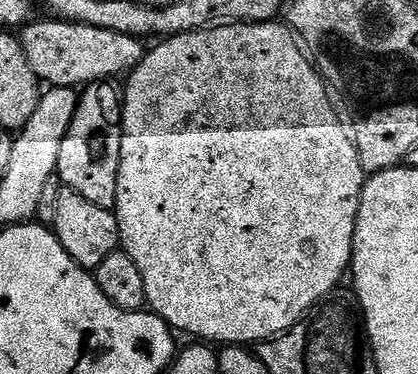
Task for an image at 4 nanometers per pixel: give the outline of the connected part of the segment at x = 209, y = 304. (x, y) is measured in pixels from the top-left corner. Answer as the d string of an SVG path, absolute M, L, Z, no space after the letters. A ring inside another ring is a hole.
M276 20L251 21L247 25L224 25L218 29L200 29L166 37L146 52L145 58L128 74L126 81L129 82L125 89L123 85L121 162L117 172L119 191L115 212L121 232L121 249L135 259L135 267L139 267L143 275L148 308L178 334L190 333L193 336L190 338L205 343L221 341L222 346L249 347L254 343L272 341L292 329L317 302L340 286L337 284L344 273L346 276L350 272L361 192L367 180L367 174L359 163L359 151L346 122L342 118L340 121L333 110L334 98L322 81L317 66L307 56L288 24Z

